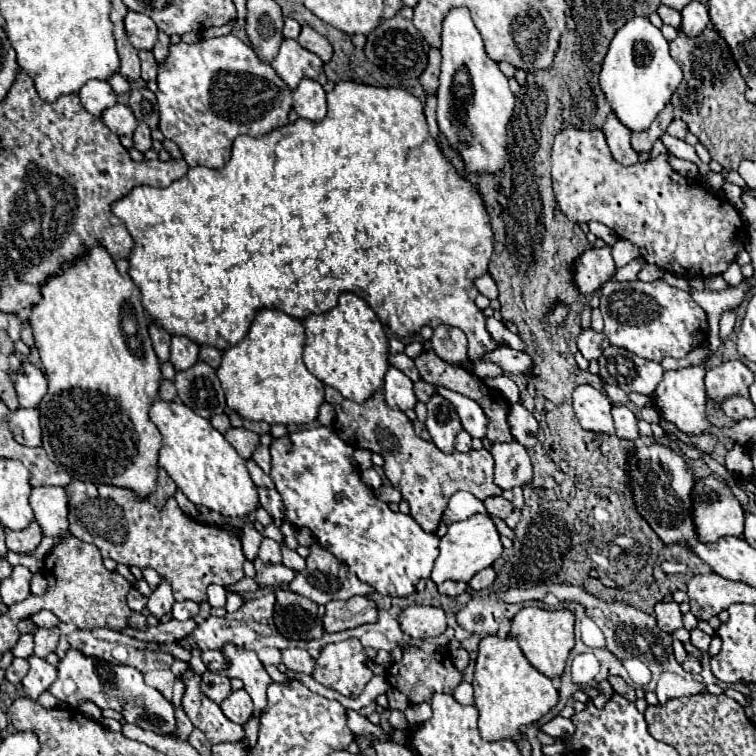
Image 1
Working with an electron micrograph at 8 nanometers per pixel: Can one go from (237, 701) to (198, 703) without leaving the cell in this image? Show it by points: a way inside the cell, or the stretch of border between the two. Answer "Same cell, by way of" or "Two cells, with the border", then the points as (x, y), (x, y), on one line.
Two cells, with the border (220, 704), (223, 713), (231, 721), (233, 721), (233, 723), (243, 726)

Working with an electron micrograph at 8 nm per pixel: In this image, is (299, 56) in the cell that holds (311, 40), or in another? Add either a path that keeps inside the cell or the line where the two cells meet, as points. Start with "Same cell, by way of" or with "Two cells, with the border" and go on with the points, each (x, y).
Two cells, with the border (296, 39), (303, 47), (305, 47), (305, 49), (307, 49), (307, 51), (310, 51), (311, 53), (315, 53), (315, 55), (318, 55), (324, 64)

